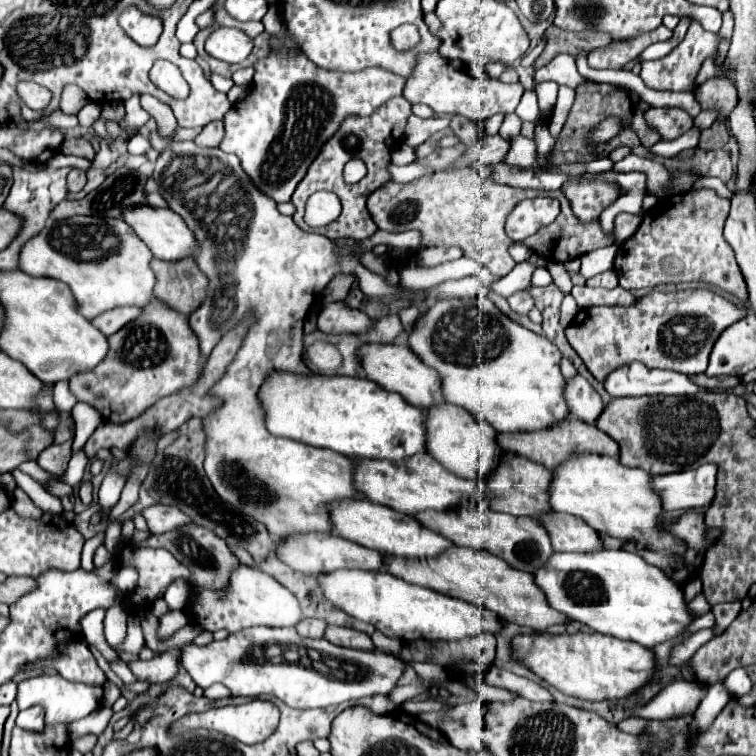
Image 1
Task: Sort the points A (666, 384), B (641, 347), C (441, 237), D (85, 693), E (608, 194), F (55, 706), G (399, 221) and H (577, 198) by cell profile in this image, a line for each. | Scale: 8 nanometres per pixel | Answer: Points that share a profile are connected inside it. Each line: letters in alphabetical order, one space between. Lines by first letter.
A
B
C G
D F
E H

